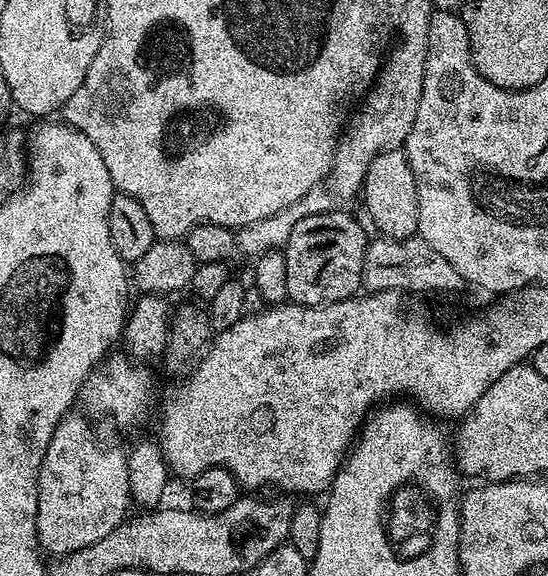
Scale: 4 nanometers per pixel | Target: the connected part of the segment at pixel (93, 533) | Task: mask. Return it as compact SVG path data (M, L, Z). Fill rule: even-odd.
M77 412L62 419L48 444L48 452L44 452L38 481L36 528L41 549L47 555L50 553L50 556L61 556L80 548L88 548L90 544L96 544L96 540L104 540L108 532L127 521L126 509L132 506L127 457L125 449L121 450L120 447L105 442L96 431L89 430L85 420Z

